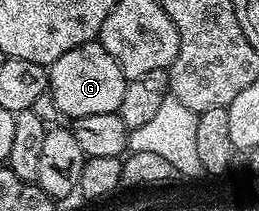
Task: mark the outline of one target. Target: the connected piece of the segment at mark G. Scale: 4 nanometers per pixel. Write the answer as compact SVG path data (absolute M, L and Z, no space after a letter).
M99 41L84 43L75 49L67 49L59 61L48 64L49 90L62 116L69 115L70 120L79 117L91 117L94 113L118 113L123 103L126 86L125 68L103 49Z

